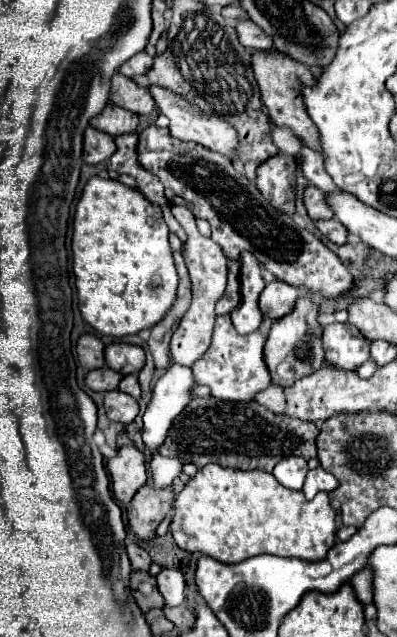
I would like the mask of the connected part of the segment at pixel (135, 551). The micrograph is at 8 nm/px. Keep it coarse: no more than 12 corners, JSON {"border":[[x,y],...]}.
{"border":[[136,543],[128,545],[132,569],[148,571],[150,555]]}

